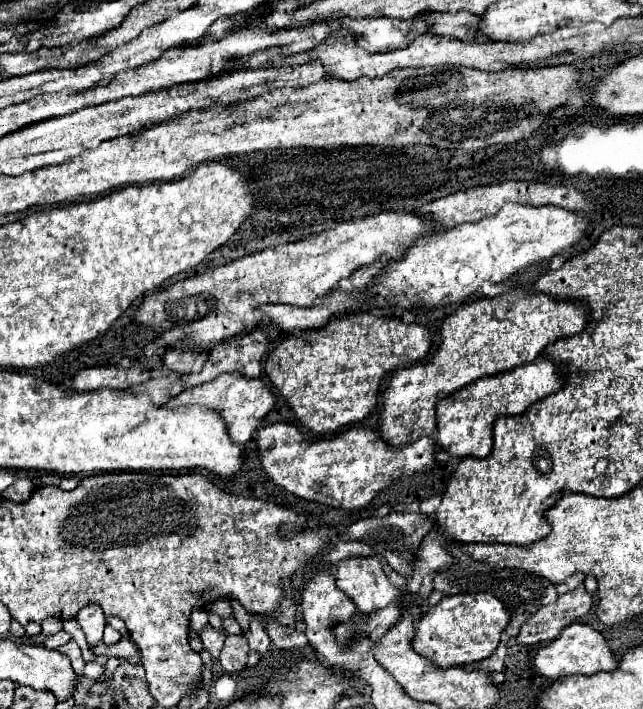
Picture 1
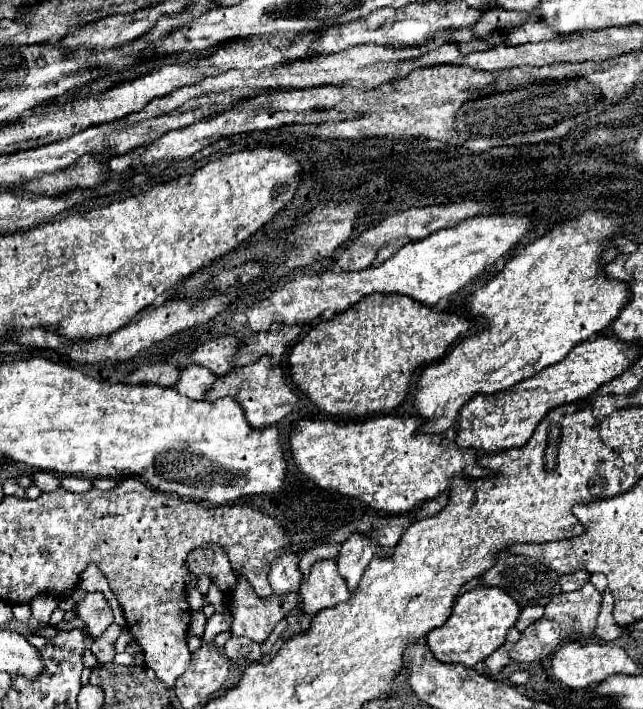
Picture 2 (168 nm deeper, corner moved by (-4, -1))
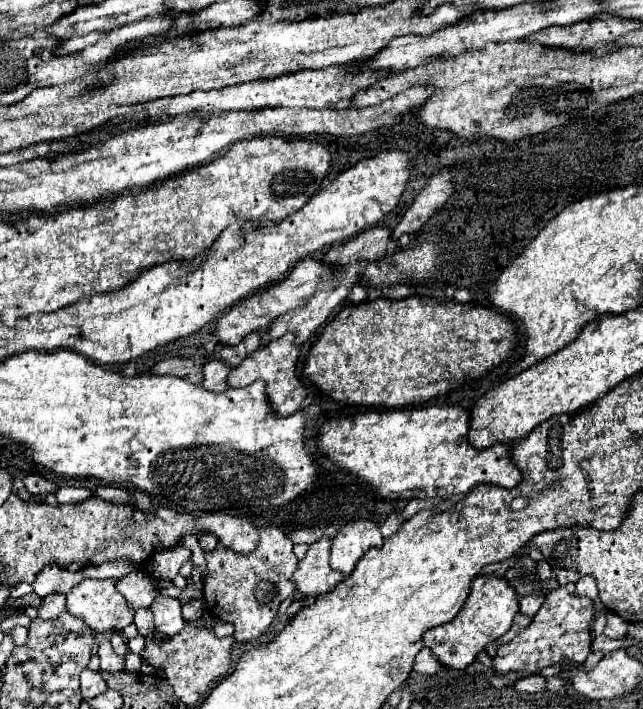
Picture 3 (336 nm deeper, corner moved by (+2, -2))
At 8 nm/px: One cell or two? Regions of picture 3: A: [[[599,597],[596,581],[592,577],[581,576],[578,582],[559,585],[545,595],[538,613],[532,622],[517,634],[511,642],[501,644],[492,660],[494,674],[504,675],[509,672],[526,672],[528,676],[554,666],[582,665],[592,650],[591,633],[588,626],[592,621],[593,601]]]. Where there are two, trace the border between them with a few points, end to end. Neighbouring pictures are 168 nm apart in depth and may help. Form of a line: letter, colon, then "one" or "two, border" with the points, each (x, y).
A: two, border (575, 583), (574, 590), (578, 594), (593, 600)

